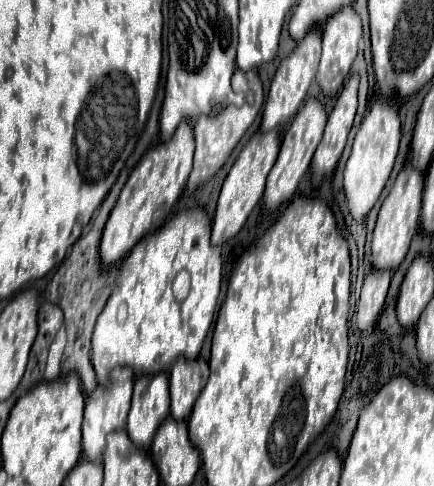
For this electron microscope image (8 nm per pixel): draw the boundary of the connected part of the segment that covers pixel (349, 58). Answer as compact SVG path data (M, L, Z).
M350 5L338 9L338 11L336 11L332 17L328 17L328 21L324 23L324 27L322 27L322 41L324 41L324 43L322 43L322 57L320 57L316 81L318 81L320 89L322 89L326 95L334 97L334 95L342 89L342 85L344 85L344 81L346 81L346 77L348 77L350 65L352 65L352 61L356 59L360 37L362 37L362 23L360 23L360 17L356 15L356 11L354 11Z

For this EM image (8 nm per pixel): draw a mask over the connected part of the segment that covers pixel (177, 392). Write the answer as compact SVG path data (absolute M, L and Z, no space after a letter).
M178 357L170 369L170 415L178 421L188 419L192 405L208 381L208 363L204 359L184 361Z

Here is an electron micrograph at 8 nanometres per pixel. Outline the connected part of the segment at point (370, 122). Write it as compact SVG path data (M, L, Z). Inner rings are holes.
M384 99L374 101L366 111L362 125L354 137L352 153L348 157L344 169L344 193L348 201L348 209L354 219L364 219L372 205L378 201L390 173L394 167L394 159L400 143L400 117L398 111Z

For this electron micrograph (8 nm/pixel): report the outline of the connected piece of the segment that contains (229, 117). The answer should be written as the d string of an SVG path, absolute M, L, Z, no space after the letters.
M236 69L232 75L232 89L234 93L244 93L246 95L246 103L242 107L234 107L234 105L226 106L218 115L212 117L198 117L194 121L194 139L196 139L196 153L194 153L194 167L192 173L188 177L188 191L192 193L200 183L208 181L222 165L224 161L230 157L232 149L236 147L236 143L240 141L240 137L246 133L246 129L252 125L252 121L256 119L256 115L261 110L264 92L262 83L258 79L256 69L250 69L248 73Z

